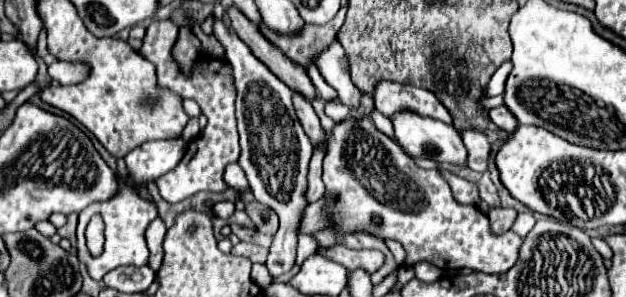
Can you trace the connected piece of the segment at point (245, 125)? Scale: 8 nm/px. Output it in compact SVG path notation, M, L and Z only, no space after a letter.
M214 20L214 34L226 48L226 60L234 68L234 80L238 90L236 120L238 120L240 148L242 148L238 164L246 172L254 198L260 200L262 204L268 204L280 220L280 228L276 232L276 244L270 248L266 262L270 274L280 276L292 270L296 260L300 224L304 210L308 206L306 176L308 176L308 162L312 158L312 144L306 138L306 132L296 116L292 104L294 92L284 82L280 82L270 72L270 68L258 62L258 58L250 52L250 48L234 32L228 32L224 28L222 20Z

